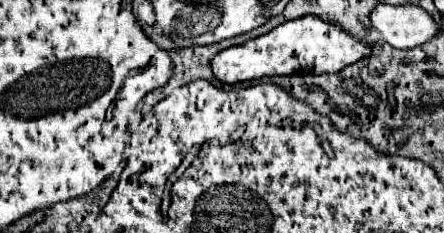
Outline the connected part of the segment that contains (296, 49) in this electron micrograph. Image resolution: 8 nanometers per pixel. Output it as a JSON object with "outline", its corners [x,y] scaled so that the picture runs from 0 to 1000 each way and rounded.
{"outline":[[[678,69],[669,86],[651,86],[615,120],[597,155],[493,223],[480,258],[480,318],[507,361],[534,361],[624,318],[669,318],[696,283],[709,292],[705,318],[750,318],[786,275],[809,266],[813,249],[827,249],[831,232],[831,180],[786,155],[768,112],[732,94],[714,69]]]}

